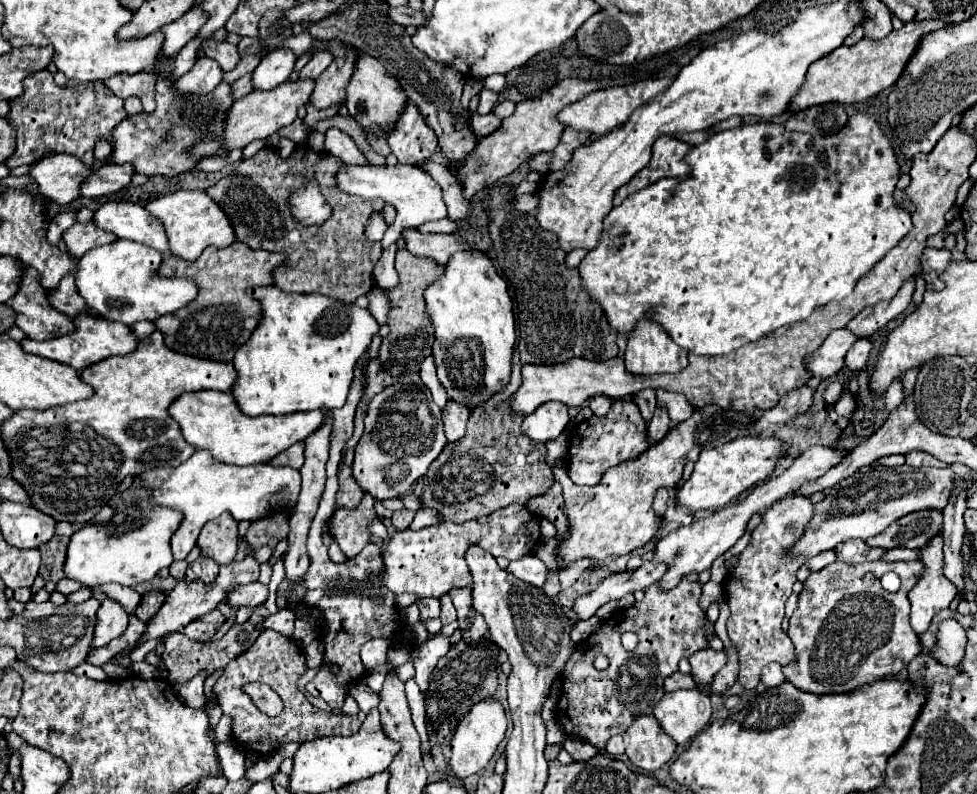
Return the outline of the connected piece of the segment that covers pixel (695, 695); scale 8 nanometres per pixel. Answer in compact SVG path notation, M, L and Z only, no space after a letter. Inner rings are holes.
M673 690L659 700L653 716L665 734L677 744L685 744L707 726L711 718L711 702L709 696L699 690Z

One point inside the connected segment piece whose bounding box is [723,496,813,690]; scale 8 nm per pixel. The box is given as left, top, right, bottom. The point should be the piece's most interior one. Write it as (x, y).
(757, 588)

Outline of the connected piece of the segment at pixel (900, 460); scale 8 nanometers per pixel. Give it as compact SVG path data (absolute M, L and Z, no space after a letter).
M902 454L891 455L887 457L880 458L875 461L873 466L876 467L878 465L889 466L891 468L896 468L897 466L901 466L905 464L905 456Z

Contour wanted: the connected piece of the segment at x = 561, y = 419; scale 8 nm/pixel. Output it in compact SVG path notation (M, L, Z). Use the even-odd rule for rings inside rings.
M547 402L539 406L539 410L525 416L523 432L535 442L549 442L563 432L567 422L567 406L563 406L561 402Z

